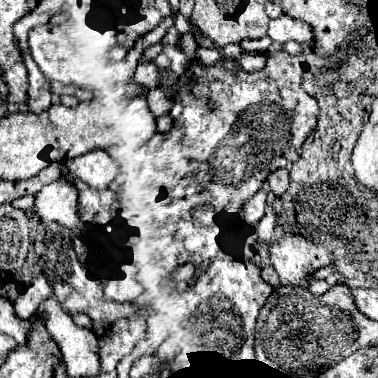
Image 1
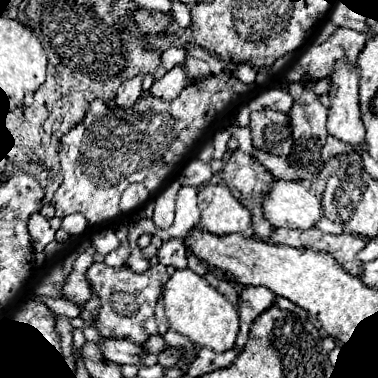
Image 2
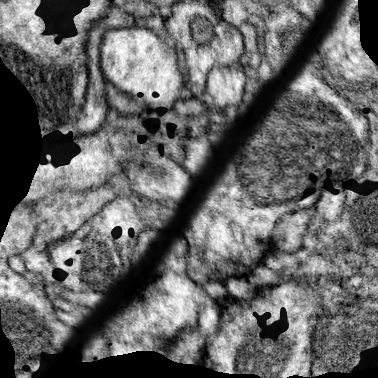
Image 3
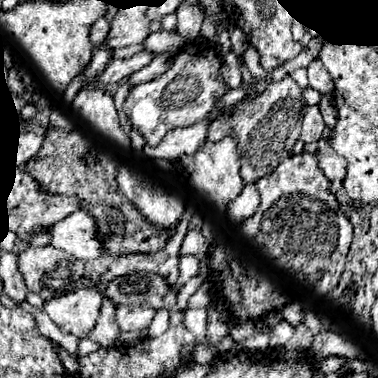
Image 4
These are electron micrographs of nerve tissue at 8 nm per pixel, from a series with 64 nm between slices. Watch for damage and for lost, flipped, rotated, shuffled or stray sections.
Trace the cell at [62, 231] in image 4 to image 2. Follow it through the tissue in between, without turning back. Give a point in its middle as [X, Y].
[291, 206]

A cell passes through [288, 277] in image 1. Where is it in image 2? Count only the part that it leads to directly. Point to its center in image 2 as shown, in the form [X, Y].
[149, 22]

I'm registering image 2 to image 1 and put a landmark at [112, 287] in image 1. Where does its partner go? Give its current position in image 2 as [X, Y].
[276, 102]

